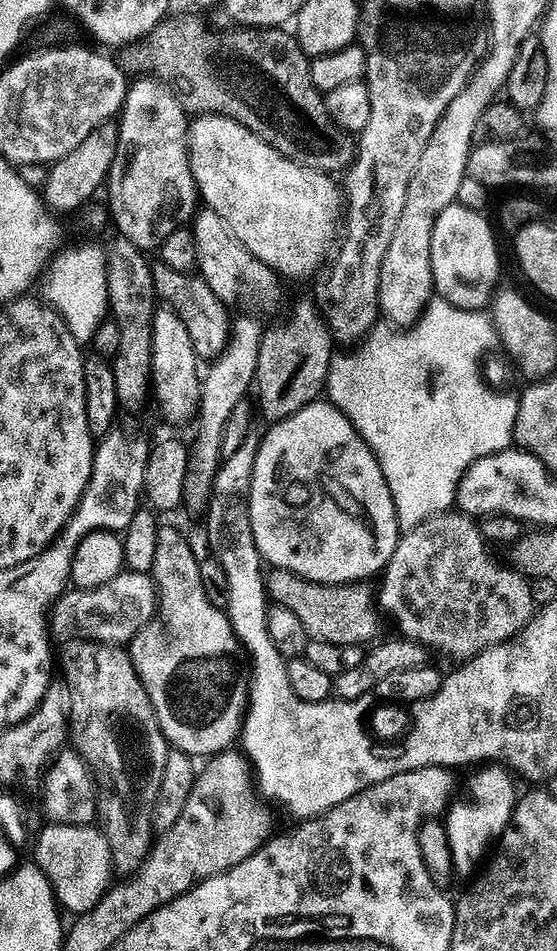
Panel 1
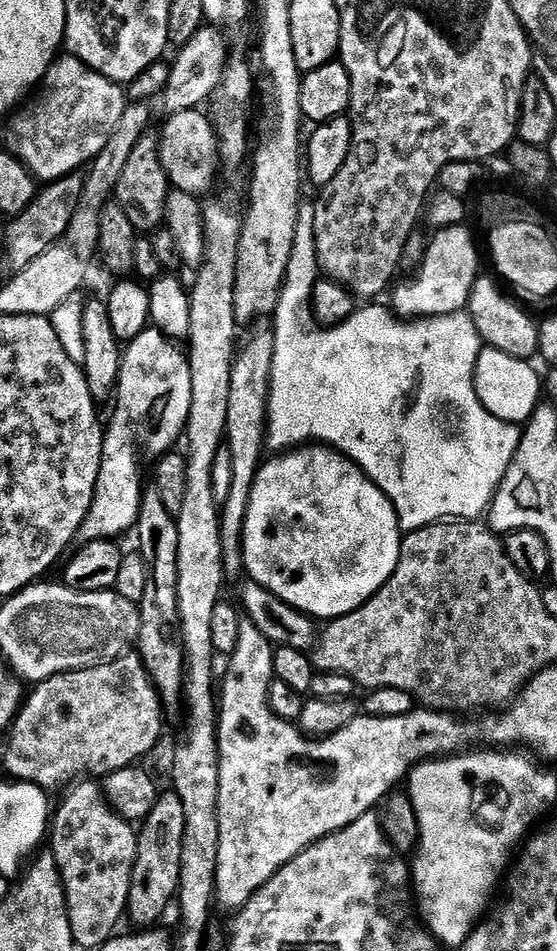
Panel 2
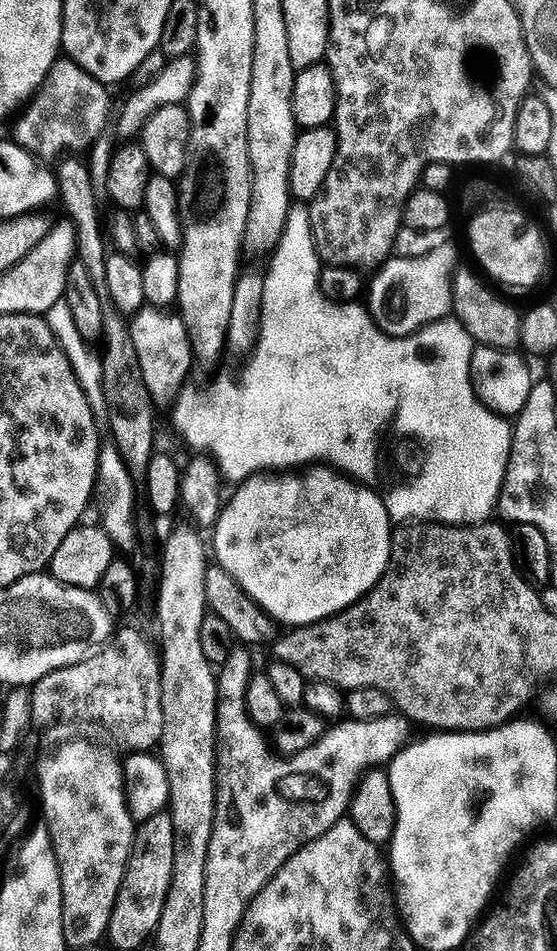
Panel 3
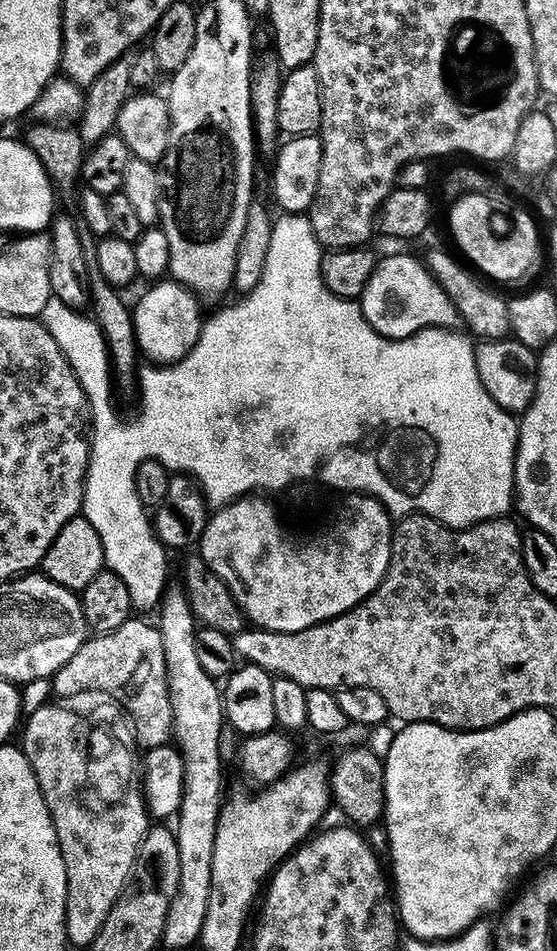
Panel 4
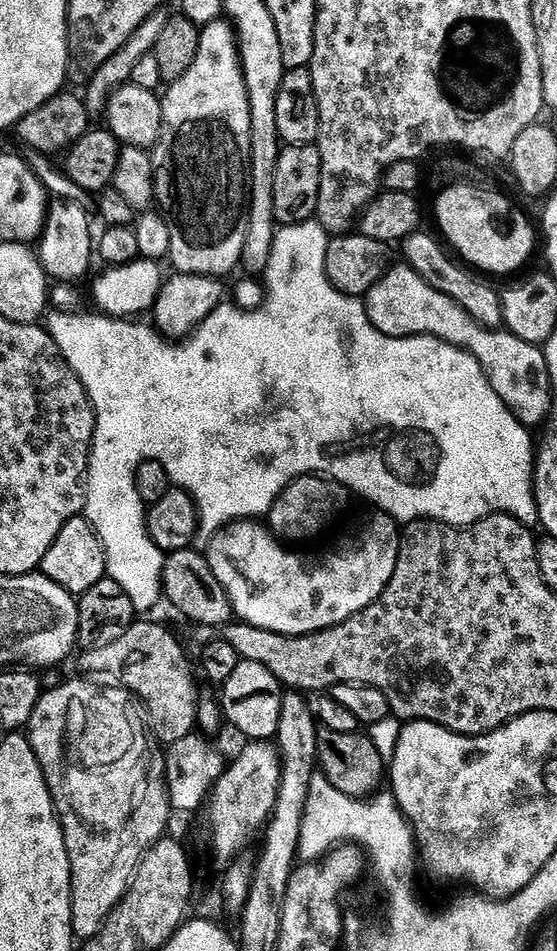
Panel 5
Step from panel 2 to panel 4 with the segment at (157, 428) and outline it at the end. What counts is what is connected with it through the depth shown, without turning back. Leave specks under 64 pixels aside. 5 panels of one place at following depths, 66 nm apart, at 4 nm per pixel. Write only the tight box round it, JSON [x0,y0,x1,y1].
[132,278,206,366]

